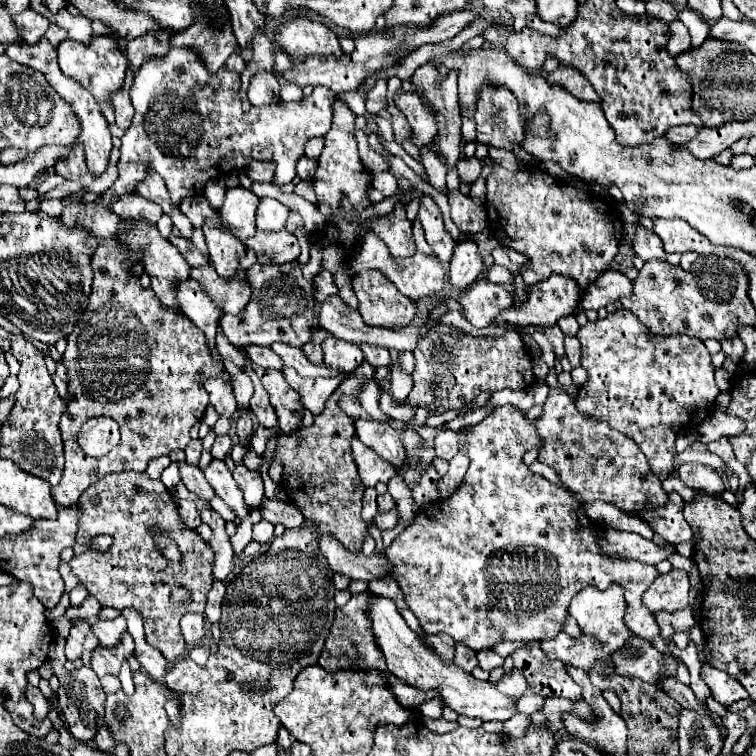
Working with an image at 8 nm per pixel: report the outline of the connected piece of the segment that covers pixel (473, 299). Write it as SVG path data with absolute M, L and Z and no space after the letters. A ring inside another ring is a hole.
M479 278L475 284L467 288L459 302L465 308L465 318L473 326L485 328L493 324L503 310L511 308L515 298L507 294L507 290L501 284L495 284L487 278Z

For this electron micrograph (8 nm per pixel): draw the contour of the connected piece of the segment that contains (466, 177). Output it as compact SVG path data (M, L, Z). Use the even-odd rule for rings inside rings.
M461 158L457 164L457 174L461 182L473 184L477 180L477 176L481 174L481 160L477 158Z

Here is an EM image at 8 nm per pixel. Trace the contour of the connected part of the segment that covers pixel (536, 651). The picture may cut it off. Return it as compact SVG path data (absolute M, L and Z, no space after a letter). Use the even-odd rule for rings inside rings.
M539 642L521 644L517 650L513 650L511 658L515 662L515 668L523 672L527 690L533 690L541 696L581 700L581 688L571 680L565 664L559 664L559 660L547 660L539 648Z

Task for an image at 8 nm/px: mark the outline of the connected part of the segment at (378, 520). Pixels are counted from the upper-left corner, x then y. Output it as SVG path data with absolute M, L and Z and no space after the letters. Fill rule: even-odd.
M395 506L393 510L389 510L389 512L383 512L383 514L377 514L377 516L375 516L375 524L377 524L381 530L393 528L393 526L397 524L397 520L399 520L399 510L397 510L397 506Z

